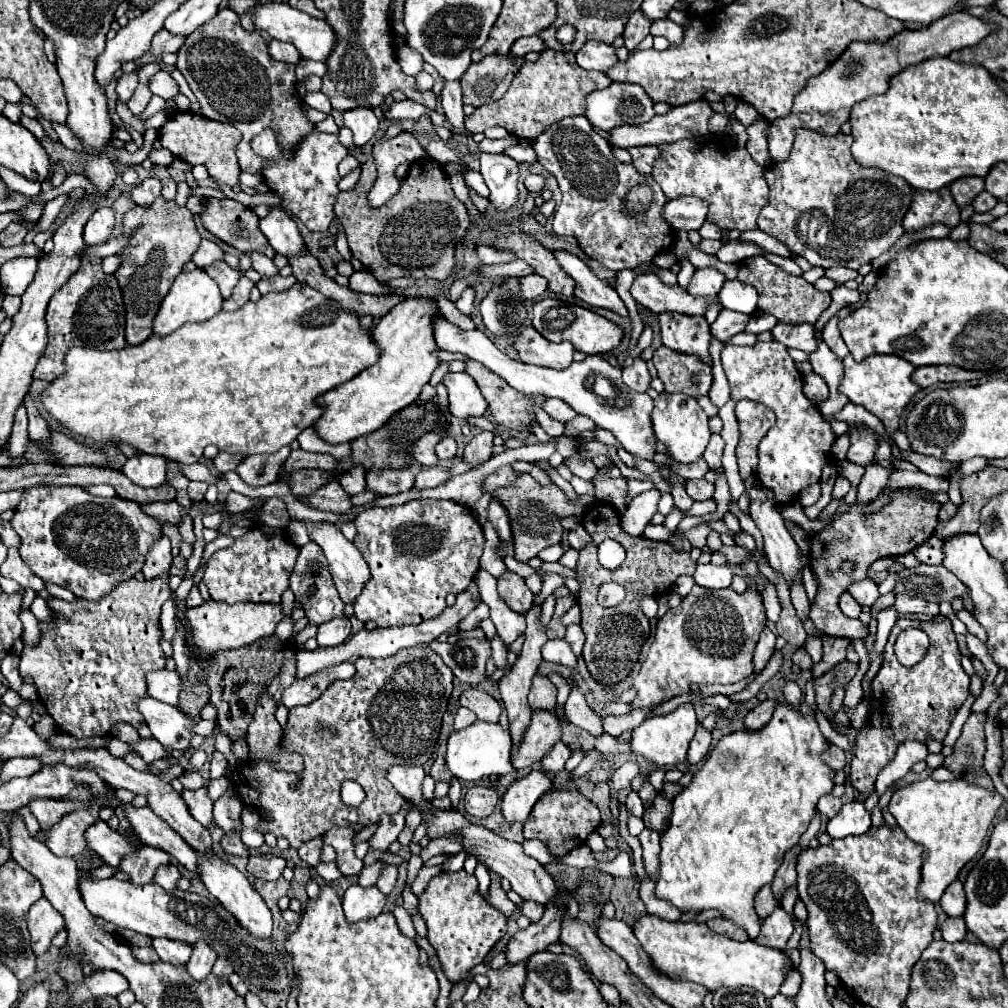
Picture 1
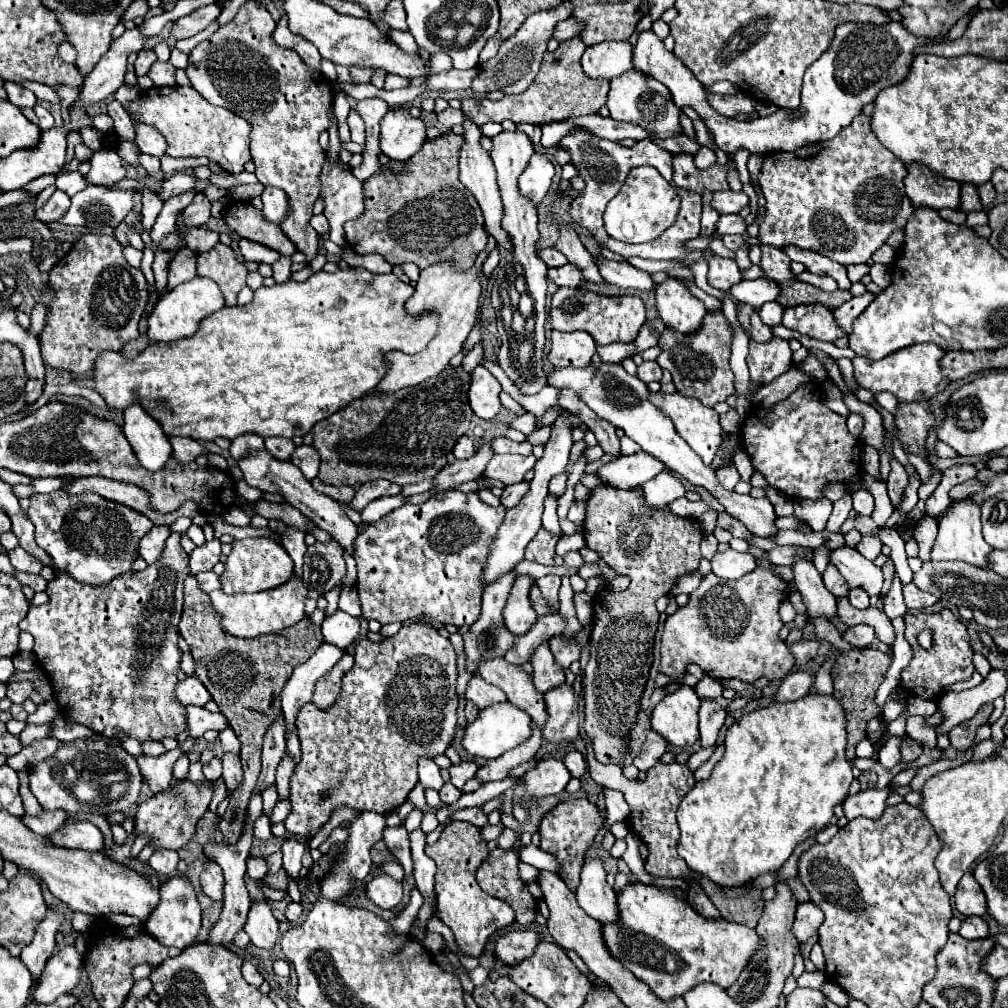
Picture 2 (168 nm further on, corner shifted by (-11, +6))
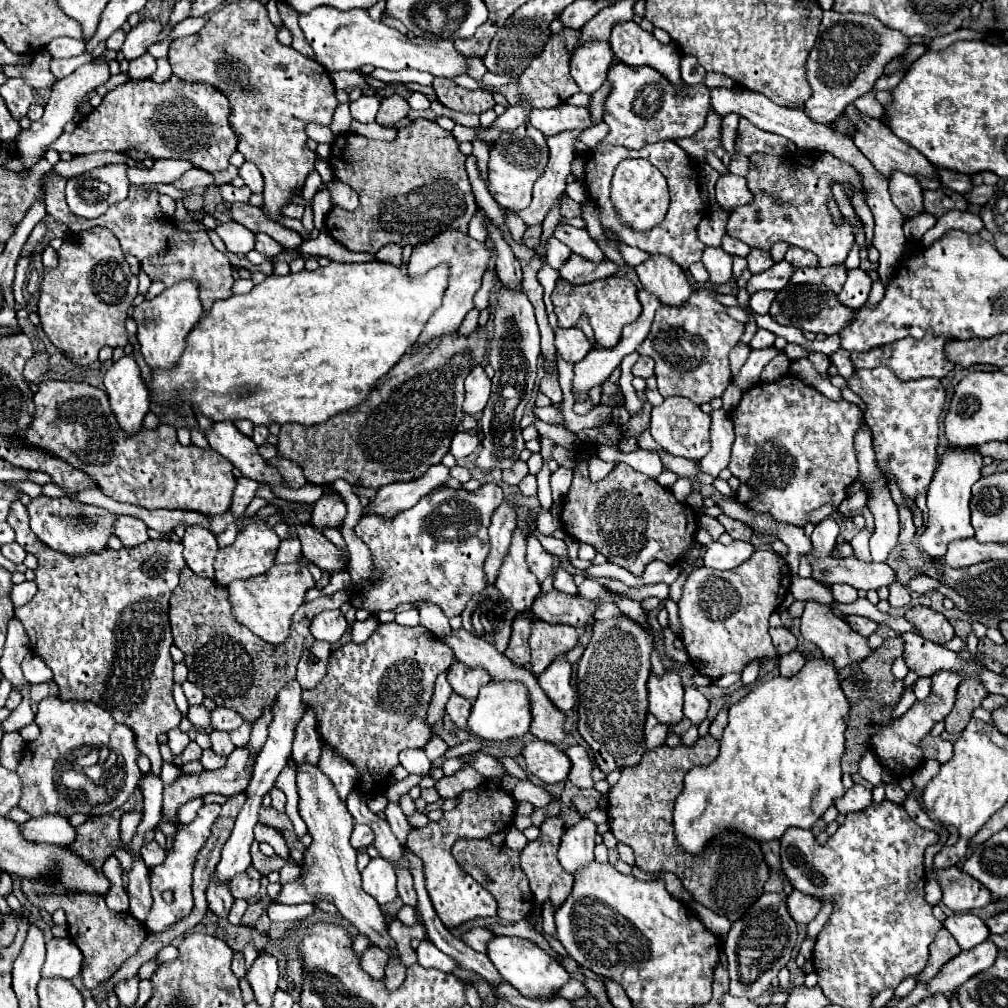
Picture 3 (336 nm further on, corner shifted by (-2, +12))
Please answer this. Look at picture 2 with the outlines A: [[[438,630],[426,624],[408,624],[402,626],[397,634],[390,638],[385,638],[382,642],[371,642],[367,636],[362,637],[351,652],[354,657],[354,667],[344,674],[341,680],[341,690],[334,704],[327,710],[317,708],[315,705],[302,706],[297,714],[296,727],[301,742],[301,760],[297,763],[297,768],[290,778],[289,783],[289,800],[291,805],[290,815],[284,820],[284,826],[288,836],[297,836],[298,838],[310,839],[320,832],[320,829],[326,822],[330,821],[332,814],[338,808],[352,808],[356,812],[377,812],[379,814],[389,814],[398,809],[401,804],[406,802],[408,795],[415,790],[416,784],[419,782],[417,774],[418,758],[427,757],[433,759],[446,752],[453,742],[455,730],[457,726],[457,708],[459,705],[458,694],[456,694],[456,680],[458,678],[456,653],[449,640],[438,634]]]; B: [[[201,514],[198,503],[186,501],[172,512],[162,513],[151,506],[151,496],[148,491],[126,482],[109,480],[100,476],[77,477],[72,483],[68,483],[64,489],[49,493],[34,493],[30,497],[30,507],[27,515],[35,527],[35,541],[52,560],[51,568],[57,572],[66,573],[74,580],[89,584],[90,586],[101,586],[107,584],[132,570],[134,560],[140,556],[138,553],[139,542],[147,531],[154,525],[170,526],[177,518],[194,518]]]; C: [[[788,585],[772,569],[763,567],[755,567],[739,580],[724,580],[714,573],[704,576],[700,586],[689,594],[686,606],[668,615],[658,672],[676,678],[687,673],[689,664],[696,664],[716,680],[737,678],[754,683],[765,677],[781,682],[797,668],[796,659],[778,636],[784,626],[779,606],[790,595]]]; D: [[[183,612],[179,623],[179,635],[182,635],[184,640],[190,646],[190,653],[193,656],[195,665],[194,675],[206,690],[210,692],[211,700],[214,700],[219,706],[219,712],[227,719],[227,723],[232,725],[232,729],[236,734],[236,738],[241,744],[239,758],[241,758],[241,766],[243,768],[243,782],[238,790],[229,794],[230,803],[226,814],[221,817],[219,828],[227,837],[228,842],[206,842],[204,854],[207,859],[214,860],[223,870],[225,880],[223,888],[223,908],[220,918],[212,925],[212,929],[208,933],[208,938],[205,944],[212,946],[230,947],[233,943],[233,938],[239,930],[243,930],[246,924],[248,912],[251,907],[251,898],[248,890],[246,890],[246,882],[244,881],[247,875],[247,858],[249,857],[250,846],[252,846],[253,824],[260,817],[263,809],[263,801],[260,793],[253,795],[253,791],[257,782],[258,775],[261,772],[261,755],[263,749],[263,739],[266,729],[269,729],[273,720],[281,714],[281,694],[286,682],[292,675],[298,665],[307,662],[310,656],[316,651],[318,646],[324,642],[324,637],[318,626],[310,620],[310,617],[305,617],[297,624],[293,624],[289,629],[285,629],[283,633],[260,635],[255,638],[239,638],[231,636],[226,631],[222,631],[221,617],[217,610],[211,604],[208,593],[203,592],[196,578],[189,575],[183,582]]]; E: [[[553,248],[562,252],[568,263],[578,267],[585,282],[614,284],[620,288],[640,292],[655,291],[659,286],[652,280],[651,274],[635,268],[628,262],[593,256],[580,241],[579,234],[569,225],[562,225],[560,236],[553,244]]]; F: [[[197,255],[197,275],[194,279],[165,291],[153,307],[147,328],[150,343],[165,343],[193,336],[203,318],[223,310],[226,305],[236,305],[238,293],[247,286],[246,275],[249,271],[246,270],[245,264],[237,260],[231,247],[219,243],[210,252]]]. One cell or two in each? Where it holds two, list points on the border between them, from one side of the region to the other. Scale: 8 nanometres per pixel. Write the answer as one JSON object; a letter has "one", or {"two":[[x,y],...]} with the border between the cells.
{"A":"one","B":{"two":[[62,489],[70,493],[94,492],[110,500],[120,501],[145,515],[154,524]]},"C":"one","D":{"two":[[252,794],[246,807],[243,831],[237,841],[233,843],[228,842]]},"E":{"two":[[596,256],[594,260],[599,274],[607,282]]},"F":{"two":[[196,275],[209,277],[217,285],[227,304]]}}

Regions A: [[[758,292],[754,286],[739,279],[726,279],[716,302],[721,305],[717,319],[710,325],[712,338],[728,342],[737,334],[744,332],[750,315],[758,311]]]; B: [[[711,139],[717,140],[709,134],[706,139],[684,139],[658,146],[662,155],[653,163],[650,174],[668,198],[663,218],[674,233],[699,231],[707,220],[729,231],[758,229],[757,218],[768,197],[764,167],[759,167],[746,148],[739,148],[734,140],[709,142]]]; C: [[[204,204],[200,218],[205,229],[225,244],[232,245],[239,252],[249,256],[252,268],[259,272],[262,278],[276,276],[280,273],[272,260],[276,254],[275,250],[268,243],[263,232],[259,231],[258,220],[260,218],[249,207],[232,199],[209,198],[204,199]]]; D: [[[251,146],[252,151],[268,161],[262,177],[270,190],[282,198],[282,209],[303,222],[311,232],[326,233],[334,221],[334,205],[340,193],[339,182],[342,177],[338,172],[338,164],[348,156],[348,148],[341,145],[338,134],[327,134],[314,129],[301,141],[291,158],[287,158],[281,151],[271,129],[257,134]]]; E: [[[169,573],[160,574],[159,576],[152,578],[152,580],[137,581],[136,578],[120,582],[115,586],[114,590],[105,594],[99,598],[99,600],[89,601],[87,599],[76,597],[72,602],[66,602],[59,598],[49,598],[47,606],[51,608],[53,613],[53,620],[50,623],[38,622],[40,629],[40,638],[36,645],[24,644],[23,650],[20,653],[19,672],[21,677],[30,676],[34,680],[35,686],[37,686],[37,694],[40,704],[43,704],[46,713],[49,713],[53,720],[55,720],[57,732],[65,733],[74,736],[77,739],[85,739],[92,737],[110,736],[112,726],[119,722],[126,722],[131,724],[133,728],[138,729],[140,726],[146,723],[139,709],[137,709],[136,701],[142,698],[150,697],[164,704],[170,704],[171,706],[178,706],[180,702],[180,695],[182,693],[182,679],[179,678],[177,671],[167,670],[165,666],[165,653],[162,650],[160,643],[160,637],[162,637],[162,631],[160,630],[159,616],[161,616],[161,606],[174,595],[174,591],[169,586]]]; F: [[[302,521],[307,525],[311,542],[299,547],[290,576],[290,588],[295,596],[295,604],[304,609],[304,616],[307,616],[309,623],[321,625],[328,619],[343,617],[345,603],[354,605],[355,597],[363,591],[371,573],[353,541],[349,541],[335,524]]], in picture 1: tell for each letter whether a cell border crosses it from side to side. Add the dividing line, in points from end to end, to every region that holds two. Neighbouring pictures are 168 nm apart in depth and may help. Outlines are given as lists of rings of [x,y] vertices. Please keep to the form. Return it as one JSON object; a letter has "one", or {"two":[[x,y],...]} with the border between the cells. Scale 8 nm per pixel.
{"A":{"two":[[721,308],[725,307],[749,315]]},"B":{"two":[[668,199],[683,195],[699,197],[708,204],[706,215],[708,219]]},"C":{"two":[[243,252],[247,250],[259,251],[271,259]]},"D":"one","E":{"two":[[165,668],[153,670],[145,678],[149,696]]},"F":{"two":[[311,542],[314,542],[326,557],[328,572],[340,599],[344,603]]}}

